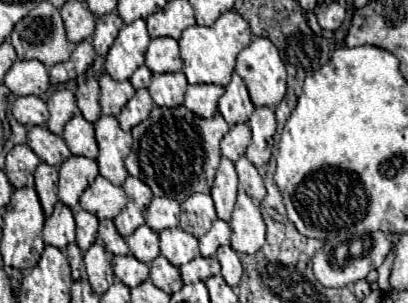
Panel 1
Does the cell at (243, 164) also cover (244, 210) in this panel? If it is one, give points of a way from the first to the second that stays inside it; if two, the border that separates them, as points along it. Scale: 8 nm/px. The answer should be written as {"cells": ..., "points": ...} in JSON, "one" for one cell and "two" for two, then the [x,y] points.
{"cells":"two","points":[[239,187],[243,188],[244,192],[247,193],[247,195],[251,197],[253,201],[256,201],[258,203]]}

